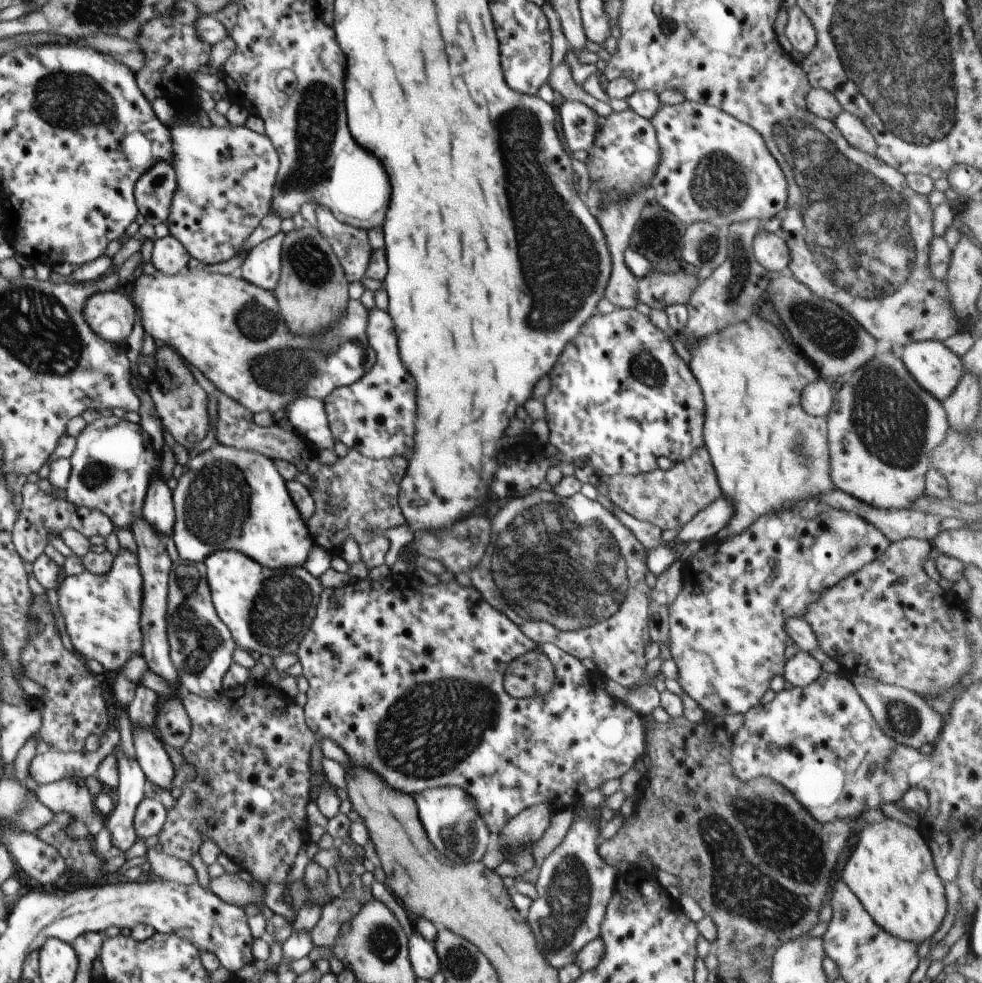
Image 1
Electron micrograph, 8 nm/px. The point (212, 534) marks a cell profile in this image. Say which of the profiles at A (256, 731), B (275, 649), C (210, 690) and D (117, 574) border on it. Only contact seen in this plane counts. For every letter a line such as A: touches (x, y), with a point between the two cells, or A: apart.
A: apart
B: touches (251, 559)
C: touches (190, 562)
D: apart

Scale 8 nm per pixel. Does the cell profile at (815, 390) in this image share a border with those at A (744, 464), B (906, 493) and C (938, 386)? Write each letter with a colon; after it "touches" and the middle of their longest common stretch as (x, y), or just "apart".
A: touches (800, 400)
B: touches (831, 402)
C: apart

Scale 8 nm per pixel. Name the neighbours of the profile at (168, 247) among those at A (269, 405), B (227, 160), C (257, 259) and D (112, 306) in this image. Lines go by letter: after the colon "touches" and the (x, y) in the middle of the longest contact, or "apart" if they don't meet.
A: touches (170, 275)
B: touches (181, 244)
C: apart
D: apart

